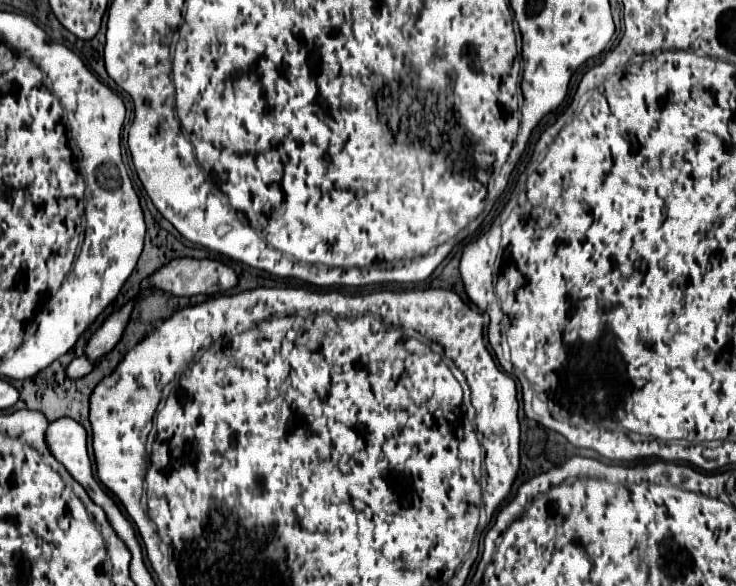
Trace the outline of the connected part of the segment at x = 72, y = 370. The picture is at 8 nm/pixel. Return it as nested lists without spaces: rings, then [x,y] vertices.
[[[79,357],[79,359],[73,359],[73,361],[71,361],[71,365],[67,367],[67,375],[69,375],[69,377],[83,377],[83,375],[91,373],[93,367],[95,367],[95,363],[93,363],[91,359]]]

